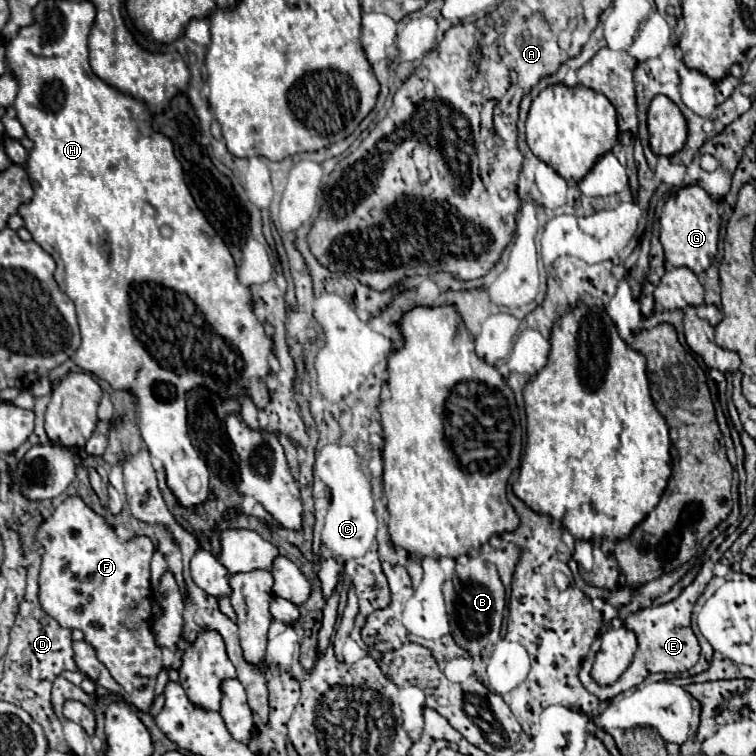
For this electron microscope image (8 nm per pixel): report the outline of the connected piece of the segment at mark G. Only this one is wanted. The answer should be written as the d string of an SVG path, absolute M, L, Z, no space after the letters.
M683 187L675 195L671 195L663 207L659 223L667 263L671 263L673 267L687 267L697 275L711 265L711 259L717 253L721 217L717 213L717 203L701 187Z

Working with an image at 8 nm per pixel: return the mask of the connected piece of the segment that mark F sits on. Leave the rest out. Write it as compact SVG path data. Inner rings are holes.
M71 495L67 497L45 521L41 521L39 529L37 529L37 541L43 545L43 561L41 561L41 569L39 569L39 603L43 607L43 611L53 617L61 627L65 629L79 629L83 631L83 639L95 649L97 653L97 659L109 669L109 673L113 675L113 679L125 689L127 693L127 699L137 707L141 709L143 713L149 713L151 705L153 705L153 699L155 699L155 681L157 681L157 675L163 667L163 661L161 661L161 647L155 643L155 637L153 637L153 631L151 631L151 599L153 599L153 591L151 591L151 569L149 569L149 563L151 563L151 557L155 553L155 545L149 537L131 537L127 541L121 541L115 533L115 529L111 525L107 525L107 521L95 513L81 497L77 495Z

